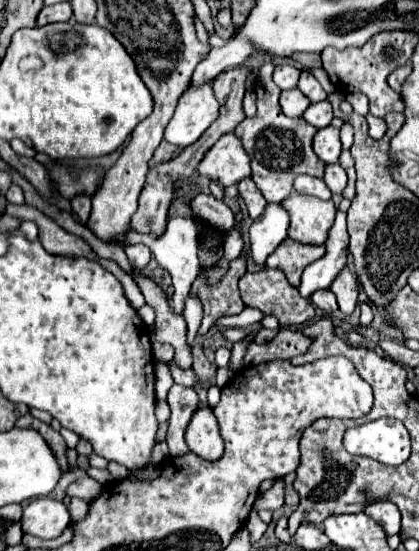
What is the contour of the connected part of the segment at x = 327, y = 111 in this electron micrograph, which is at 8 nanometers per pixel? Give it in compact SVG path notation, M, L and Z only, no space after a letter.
M329 101L311 103L311 105L307 107L307 111L303 113L303 119L305 119L307 123L311 123L313 127L323 129L323 127L327 127L327 125L331 123L331 119L333 119L333 107L331 107Z

